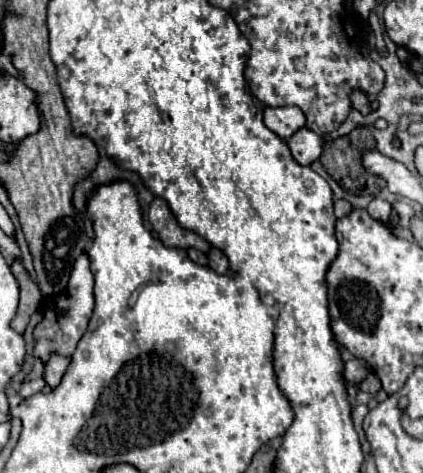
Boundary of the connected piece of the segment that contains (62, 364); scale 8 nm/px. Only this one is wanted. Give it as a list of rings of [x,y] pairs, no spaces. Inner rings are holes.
[[[52,356],[48,362],[46,362],[46,372],[44,372],[44,378],[48,382],[50,388],[56,388],[68,368],[70,360],[64,358],[64,356]]]

